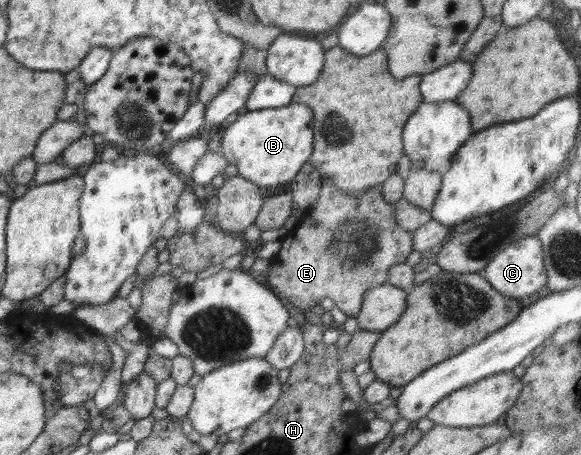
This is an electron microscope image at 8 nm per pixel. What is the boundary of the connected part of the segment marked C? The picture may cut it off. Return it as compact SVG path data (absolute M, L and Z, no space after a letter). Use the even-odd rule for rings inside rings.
M530 235L514 241L493 257L485 269L482 269L481 275L493 286L493 289L510 298L519 299L539 291L541 287L545 287L548 280L540 239L536 235Z

